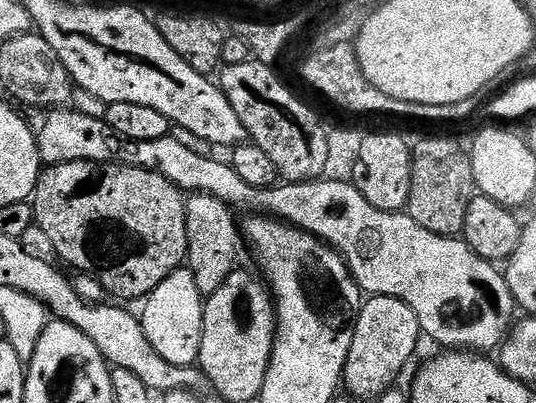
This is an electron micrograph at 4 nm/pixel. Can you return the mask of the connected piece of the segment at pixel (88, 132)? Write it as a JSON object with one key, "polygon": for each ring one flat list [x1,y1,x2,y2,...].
{"polygon":[[66,107,31,110,28,120,43,164,101,163,148,169,152,173,160,173,160,177,168,177,168,181,172,181,172,185,176,185,183,193,211,195,239,212,250,211,246,213,281,219,284,223,291,223,292,226,315,235,341,255,358,283,358,288,367,296,391,295,404,301,404,305,408,305,408,309,416,313,423,336,427,340,435,339,442,346,439,348,494,353,501,348,512,330,516,319,516,304,506,284,505,274,499,268,497,271,494,268,497,266,491,260,480,258,461,237,437,235,418,225,407,213,381,211,368,205,366,198,346,179,323,177,303,183,282,181,273,187,253,187,237,175,236,169,229,162,209,159,208,156,193,151,188,144,174,139,173,134,160,137,160,141,132,141,128,137,120,137,120,133,116,133,116,129,112,129,112,125,108,125,101,114]]}

